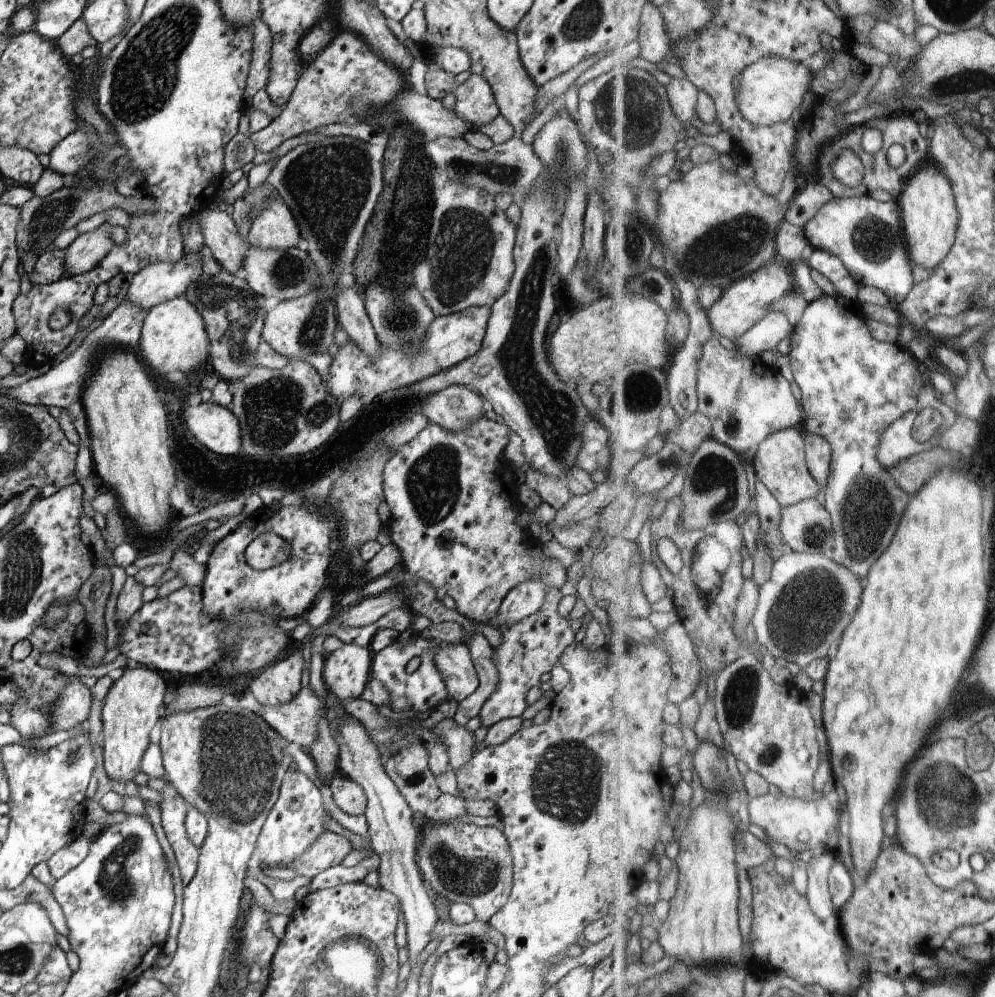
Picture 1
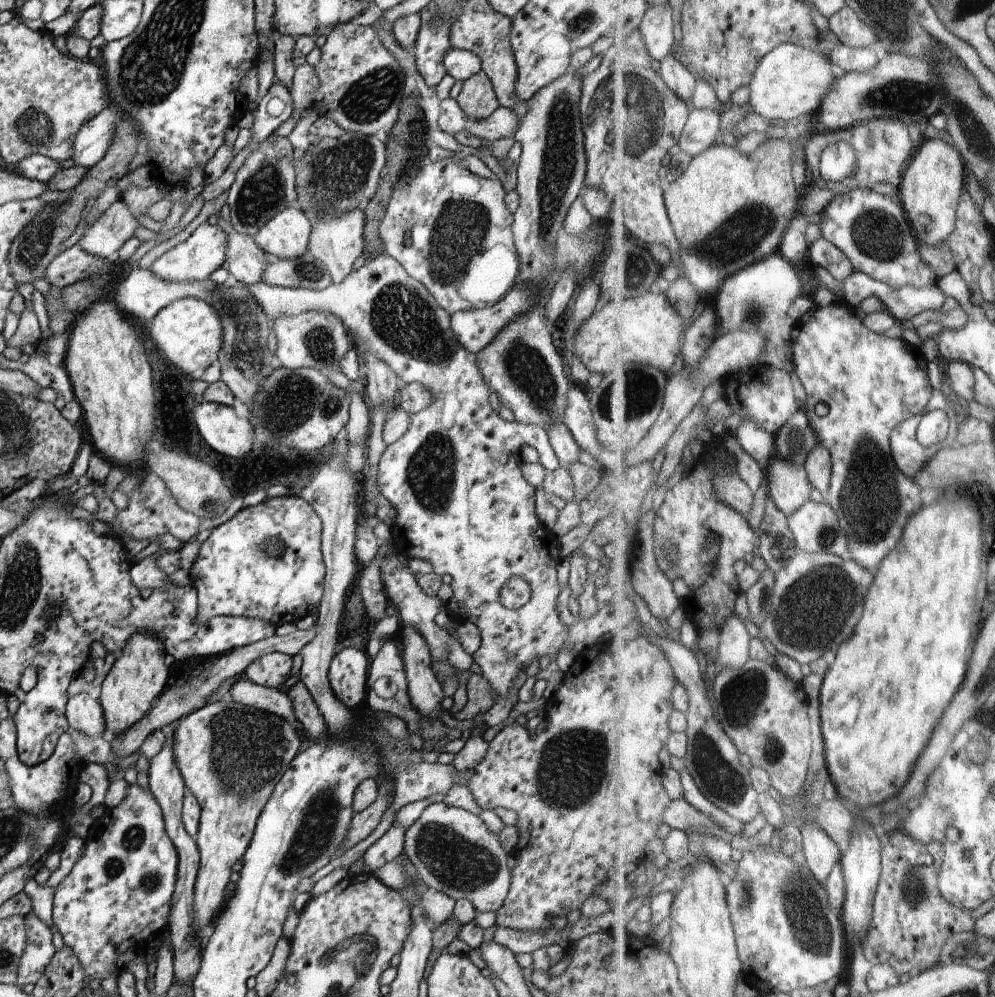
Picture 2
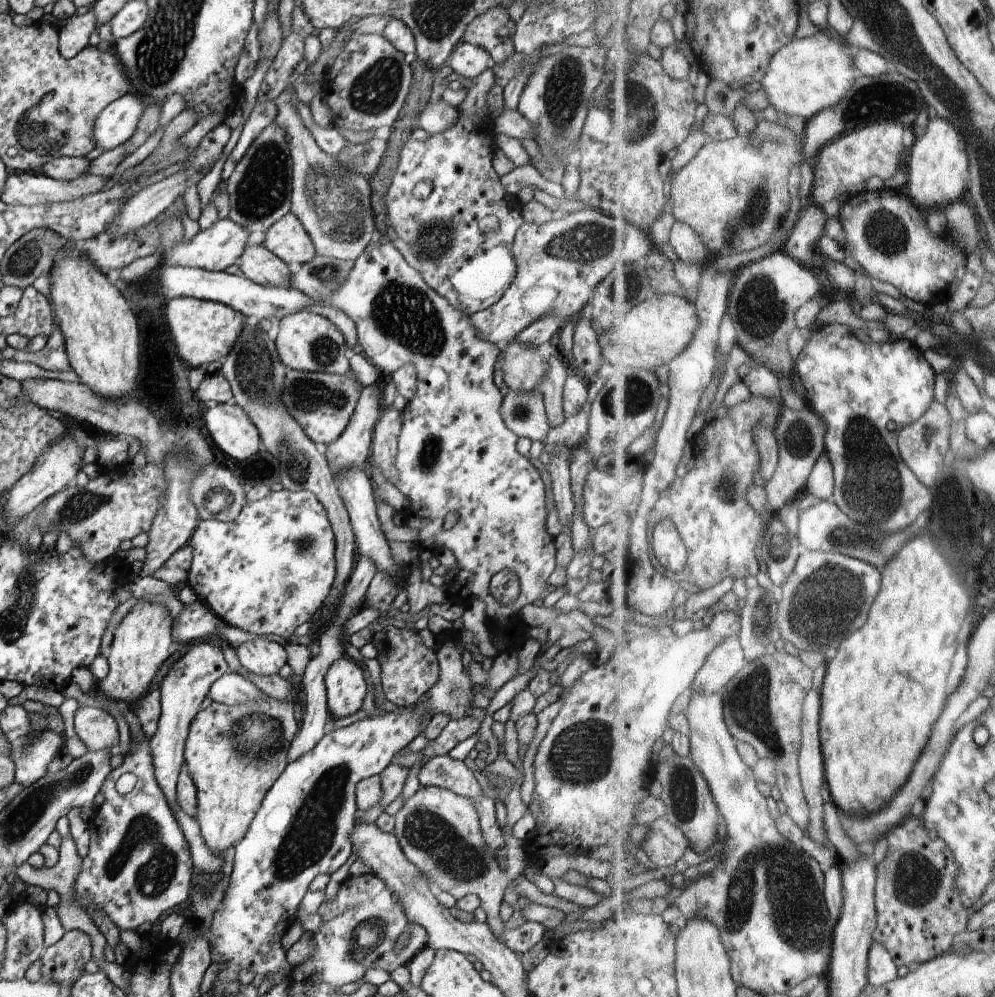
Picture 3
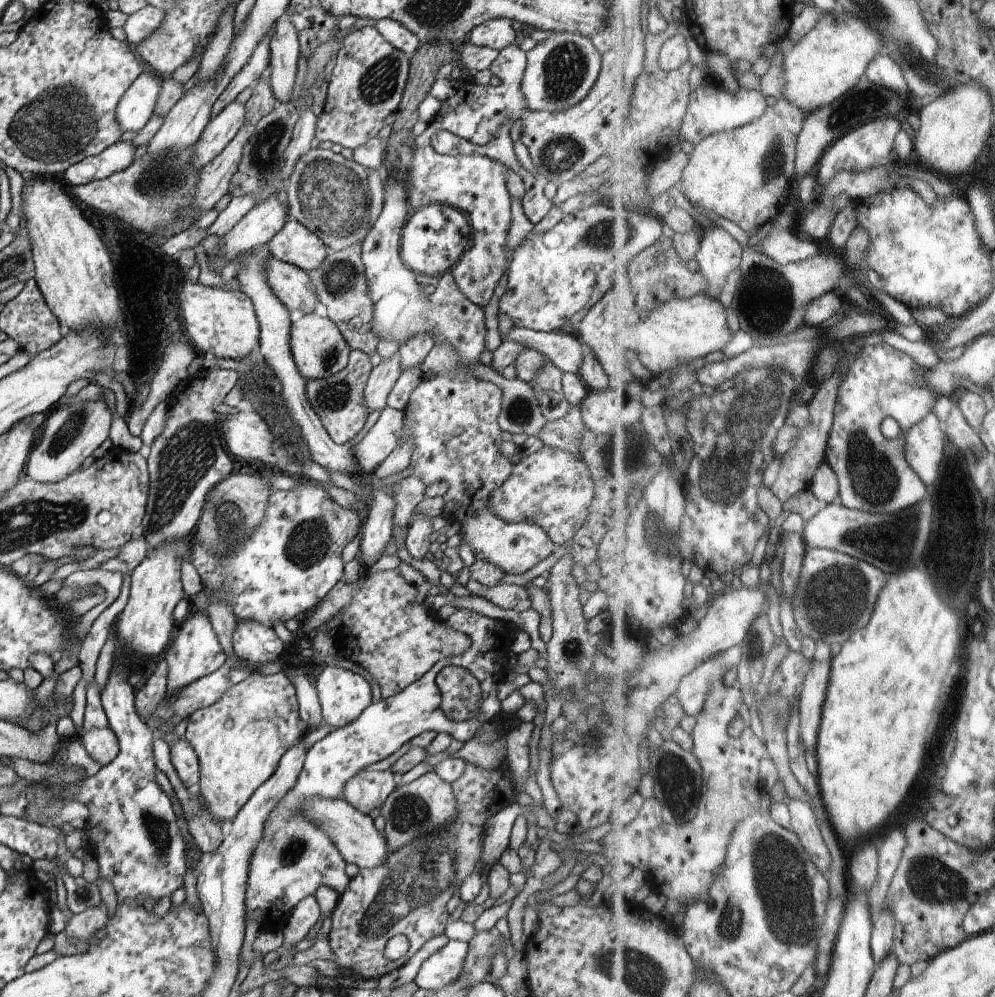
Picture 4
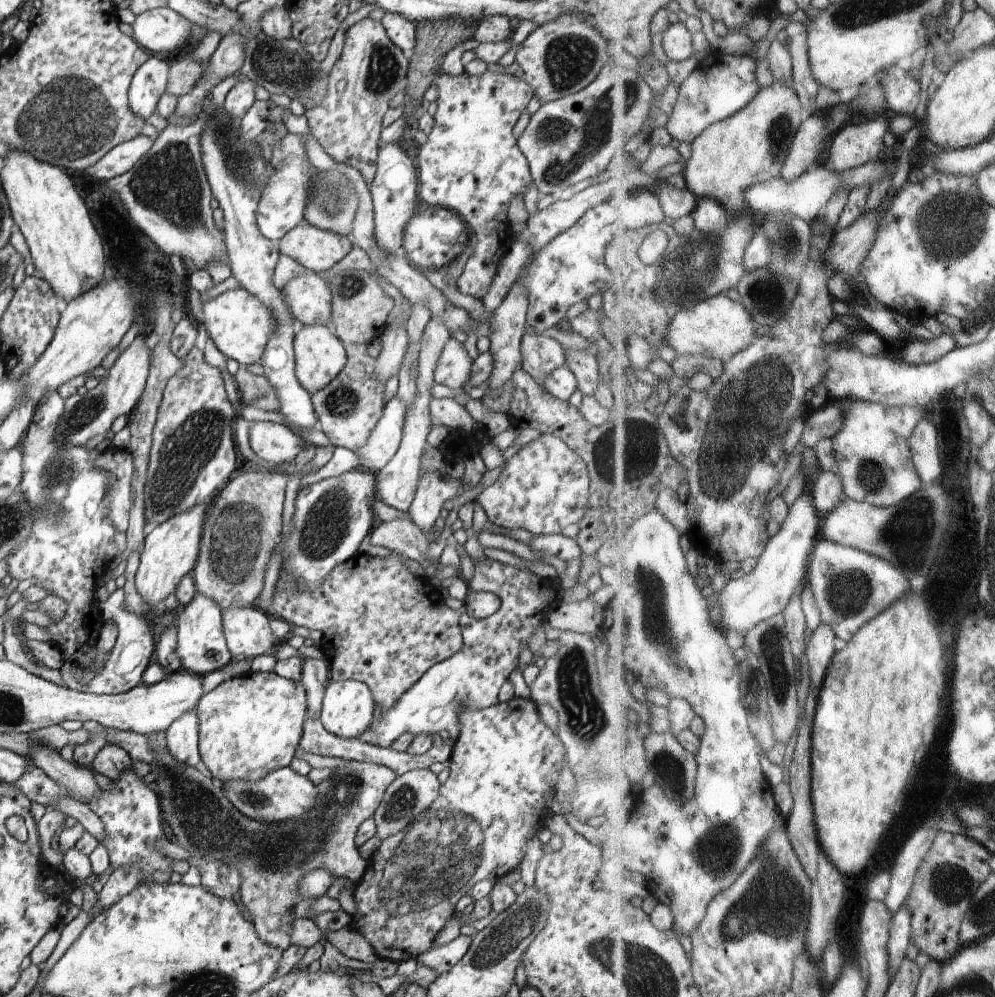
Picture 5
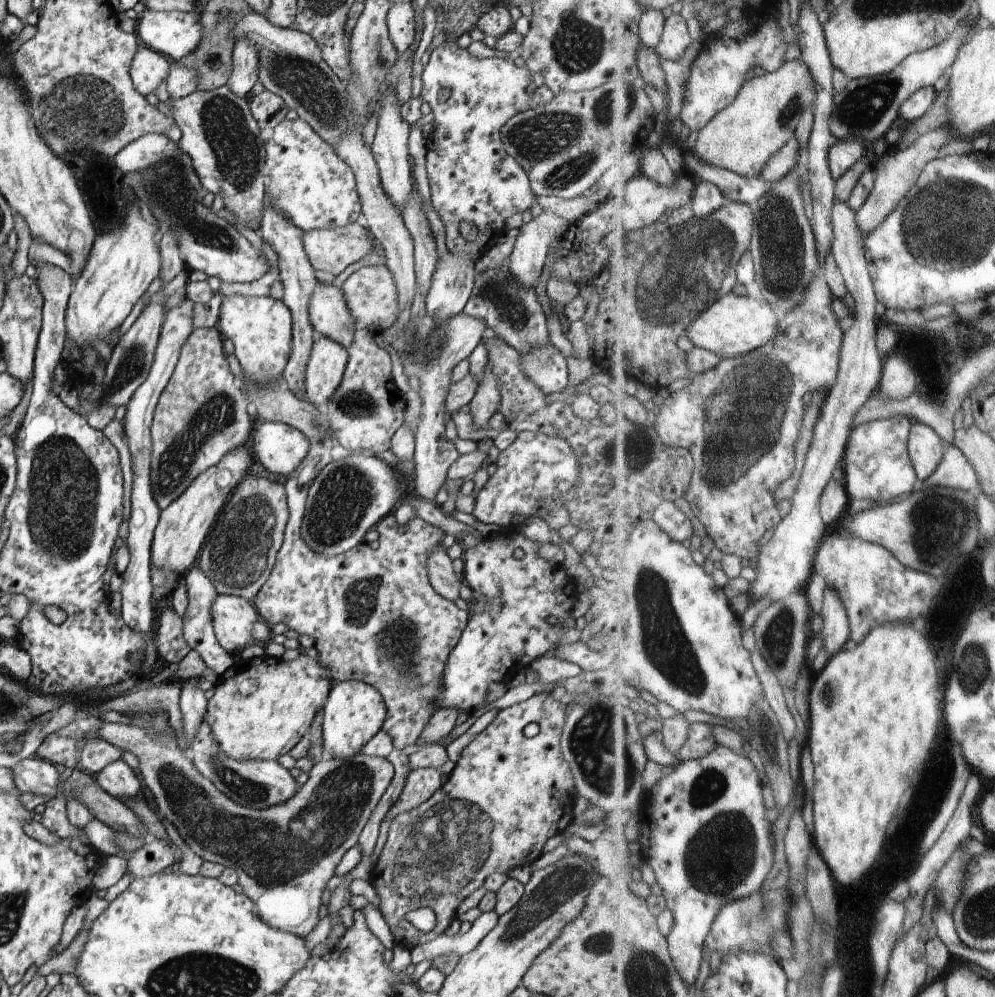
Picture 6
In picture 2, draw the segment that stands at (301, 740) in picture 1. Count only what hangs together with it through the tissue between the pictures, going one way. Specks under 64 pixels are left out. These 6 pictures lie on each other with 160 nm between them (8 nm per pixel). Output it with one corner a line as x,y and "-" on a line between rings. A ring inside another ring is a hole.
244,677
229,688
228,695
234,702
269,712
294,726
297,722
291,698
282,688
260,686

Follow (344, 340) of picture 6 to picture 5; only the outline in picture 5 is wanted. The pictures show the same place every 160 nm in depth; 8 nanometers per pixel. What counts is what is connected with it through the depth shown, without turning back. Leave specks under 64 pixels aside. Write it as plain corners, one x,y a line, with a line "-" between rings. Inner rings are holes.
308,271
288,282
282,291
293,316
302,324
332,328
333,294
324,279

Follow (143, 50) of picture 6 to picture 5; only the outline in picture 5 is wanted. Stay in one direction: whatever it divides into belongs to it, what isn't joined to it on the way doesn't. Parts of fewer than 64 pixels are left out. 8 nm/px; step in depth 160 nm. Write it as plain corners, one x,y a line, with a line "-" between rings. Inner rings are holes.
151,54
132,77
128,91
129,105
145,121
155,112
160,97
167,90
169,65
168,58

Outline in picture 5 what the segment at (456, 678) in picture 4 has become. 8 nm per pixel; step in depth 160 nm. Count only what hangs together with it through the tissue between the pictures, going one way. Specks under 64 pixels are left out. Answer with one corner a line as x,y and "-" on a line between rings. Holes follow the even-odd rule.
513,697
512,699
492,705
488,708
472,709
467,707
459,716
460,730
453,745
453,751
449,760
448,780
441,785
441,790
432,804
423,809
421,816
407,824
405,829
400,829
396,834
385,838
378,850
368,861
366,872
362,875
360,882
356,884
356,891
353,890
355,903
358,905
357,914
352,917
354,925
370,941
378,958
388,959
401,963
405,960
418,959
420,954
433,946
436,935
444,928
444,925
456,915
455,906
462,896
471,892
476,882
490,879
495,882
500,876
518,868
524,856
526,856
526,844
532,836
537,835
541,816
546,811
546,796
554,794
554,786
560,774
560,768
564,761
564,747
559,736
540,718
538,704
533,699

